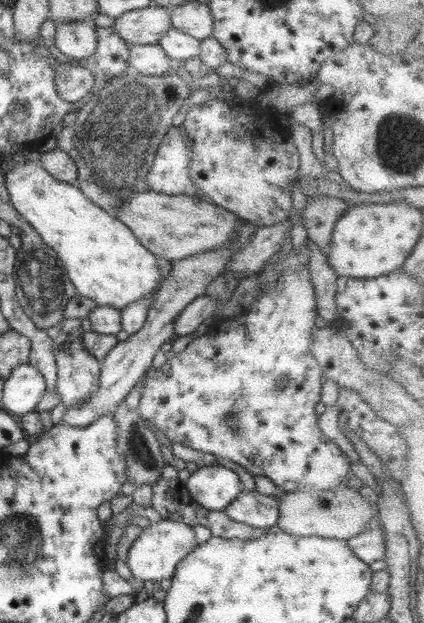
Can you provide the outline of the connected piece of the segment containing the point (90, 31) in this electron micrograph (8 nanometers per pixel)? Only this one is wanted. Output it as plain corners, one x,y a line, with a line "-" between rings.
87,19
81,22
61,23
56,25
56,33
53,41
55,47
70,58
75,59
78,63
82,58
90,58
96,48
98,48
98,28
95,26
93,19

